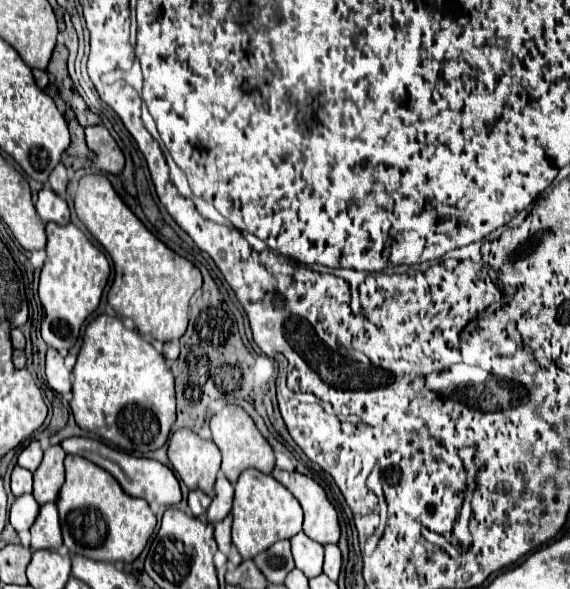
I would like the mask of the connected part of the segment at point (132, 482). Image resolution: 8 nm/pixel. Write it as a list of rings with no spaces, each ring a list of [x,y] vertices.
[[[70,437],[70,439],[64,439],[62,441],[62,449],[70,455],[80,455],[96,465],[100,465],[102,469],[106,469],[110,475],[116,477],[116,481],[122,485],[122,489],[132,495],[132,497],[142,497],[146,499],[150,505],[164,505],[164,507],[170,507],[170,505],[176,505],[180,503],[182,499],[182,493],[180,493],[180,483],[176,479],[176,475],[166,467],[162,465],[160,461],[154,461],[154,459],[144,459],[144,457],[134,457],[134,455],[128,455],[124,451],[118,451],[114,447],[108,447],[104,445],[102,441],[96,441],[96,439],[88,439],[88,437]]]

